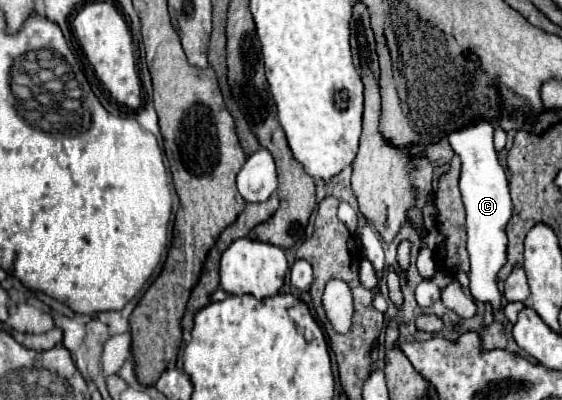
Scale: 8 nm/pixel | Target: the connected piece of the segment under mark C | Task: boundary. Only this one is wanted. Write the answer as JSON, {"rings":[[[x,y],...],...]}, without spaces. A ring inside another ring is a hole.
{"rings":[[[476,120],[468,128],[458,128],[448,136],[450,146],[462,160],[460,192],[466,206],[468,228],[468,254],[470,254],[470,294],[478,302],[490,302],[492,308],[500,308],[502,294],[496,288],[496,272],[506,264],[506,224],[512,216],[512,200],[506,180],[506,170],[498,160],[494,148],[494,126],[488,120]]]}

